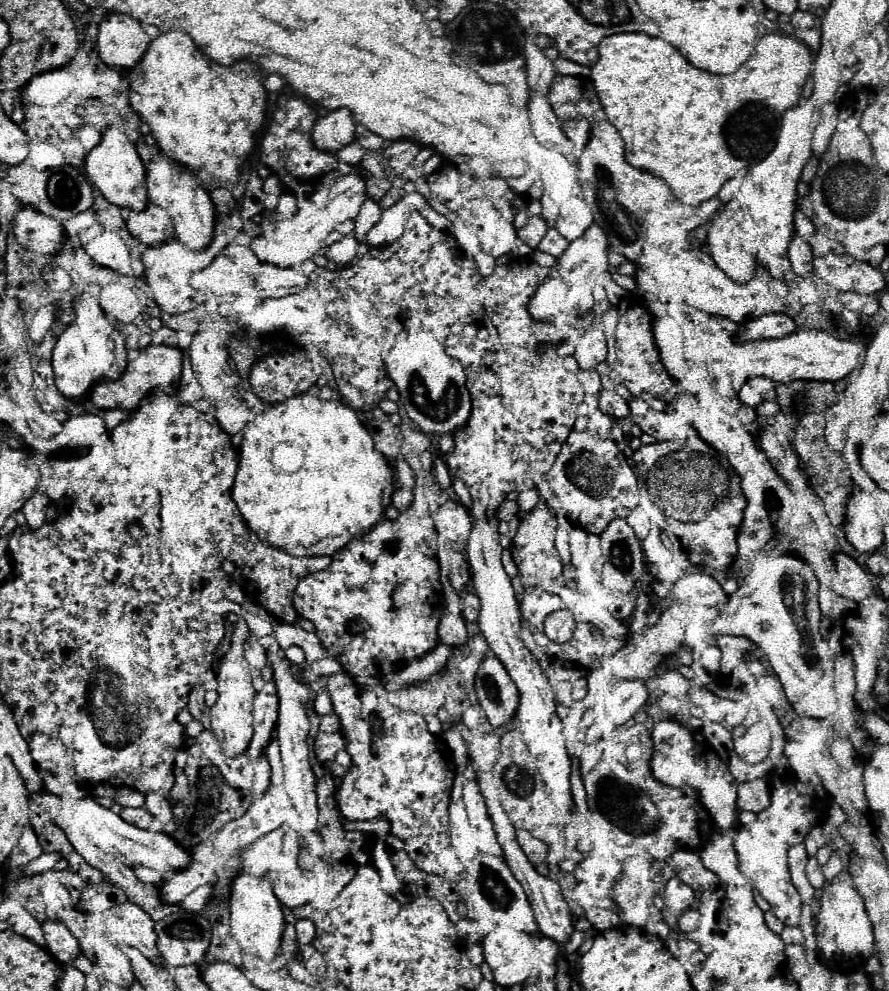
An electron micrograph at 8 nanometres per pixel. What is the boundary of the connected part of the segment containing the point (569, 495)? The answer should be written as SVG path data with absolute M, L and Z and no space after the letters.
M571 430L547 472L547 480L555 504L563 504L563 510L567 510L577 526L595 534L601 534L611 518L625 518L639 504L635 470L623 460L617 442L597 438L597 434L589 434L587 430Z

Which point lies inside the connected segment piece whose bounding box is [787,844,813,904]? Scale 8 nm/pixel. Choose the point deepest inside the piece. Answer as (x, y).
(797, 856)

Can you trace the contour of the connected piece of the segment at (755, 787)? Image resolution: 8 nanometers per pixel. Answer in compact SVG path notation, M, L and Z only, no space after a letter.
M751 780L751 782L741 782L737 786L737 808L739 810L749 810L753 814L761 812L769 804L767 798L767 784L763 780Z

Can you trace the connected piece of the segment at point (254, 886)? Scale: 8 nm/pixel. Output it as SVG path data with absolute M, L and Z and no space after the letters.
M241 870L241 874L235 874L235 878L231 880L229 910L231 910L231 918L229 918L231 934L239 942L239 946L249 954L257 954L265 960L271 960L277 952L279 936L285 922L283 922L281 902L273 894L273 884L269 882L269 878L245 874L245 870Z

